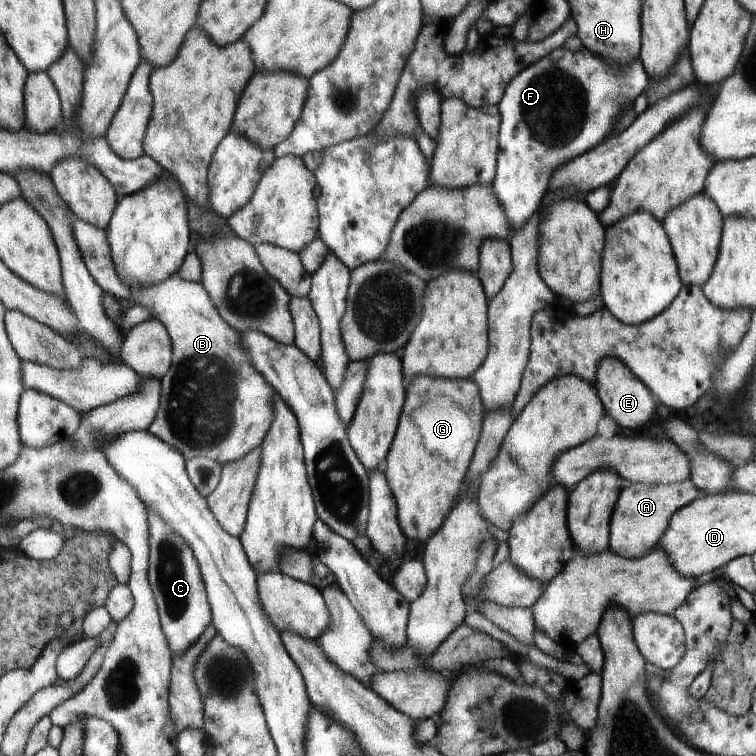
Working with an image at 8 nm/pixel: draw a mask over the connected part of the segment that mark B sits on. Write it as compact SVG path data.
M167 278L167 281L162 281L151 287L140 287L140 304L151 310L151 316L158 319L167 330L170 332L171 342L174 347L174 360L171 362L171 369L161 378L162 394L159 406L158 416L148 429L148 432L162 439L168 446L174 447L186 460L194 457L208 457L221 465L230 464L232 461L242 460L246 454L252 449L258 448L263 442L263 438L267 436L271 430L271 424L275 420L275 398L277 392L275 388L268 383L267 380L255 369L252 364L251 356L248 354L243 345L243 338L239 331L234 330L231 325L219 314L218 308L215 306L211 295L204 290L200 283L193 283L182 278Z

